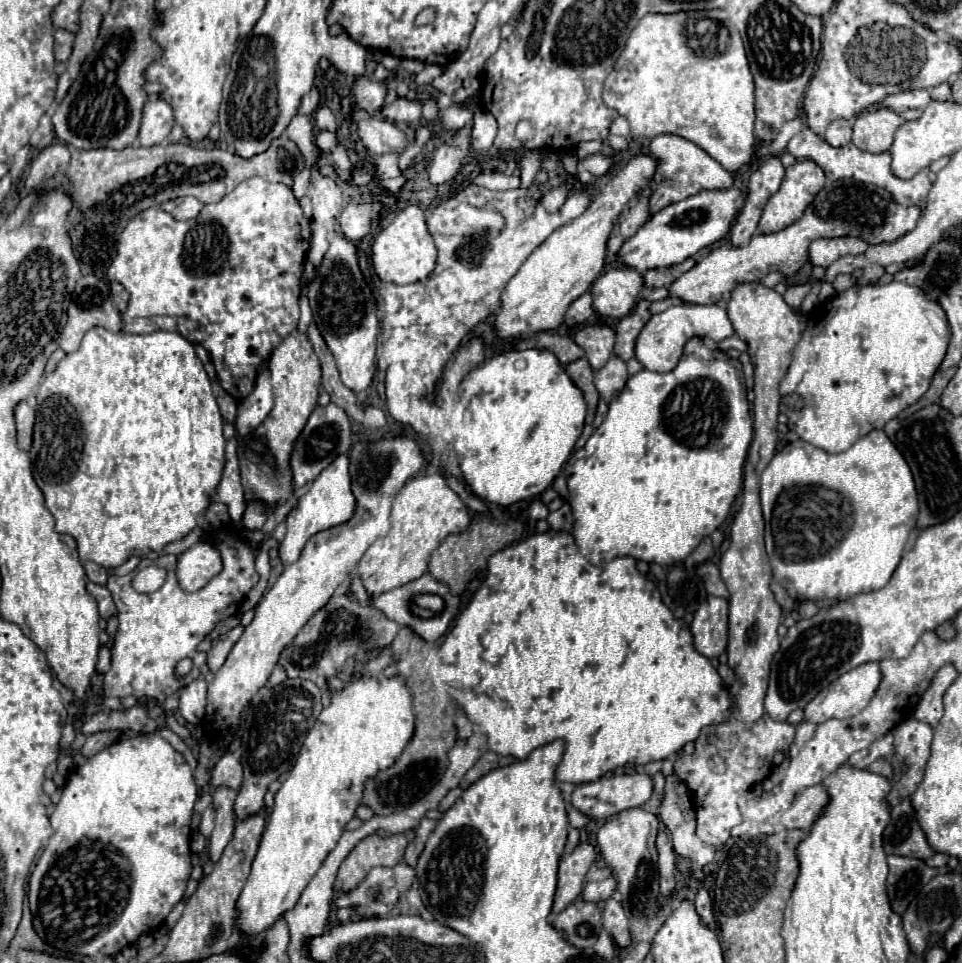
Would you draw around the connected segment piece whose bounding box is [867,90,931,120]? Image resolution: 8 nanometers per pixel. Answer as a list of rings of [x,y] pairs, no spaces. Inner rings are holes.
[[[913,90],[913,92],[891,94],[891,96],[883,98],[881,102],[869,106],[867,110],[871,110],[871,108],[891,108],[897,114],[901,114],[901,118],[905,118],[905,120],[917,120],[923,114],[923,110],[929,102],[931,102],[931,98],[929,98],[927,90]]]

